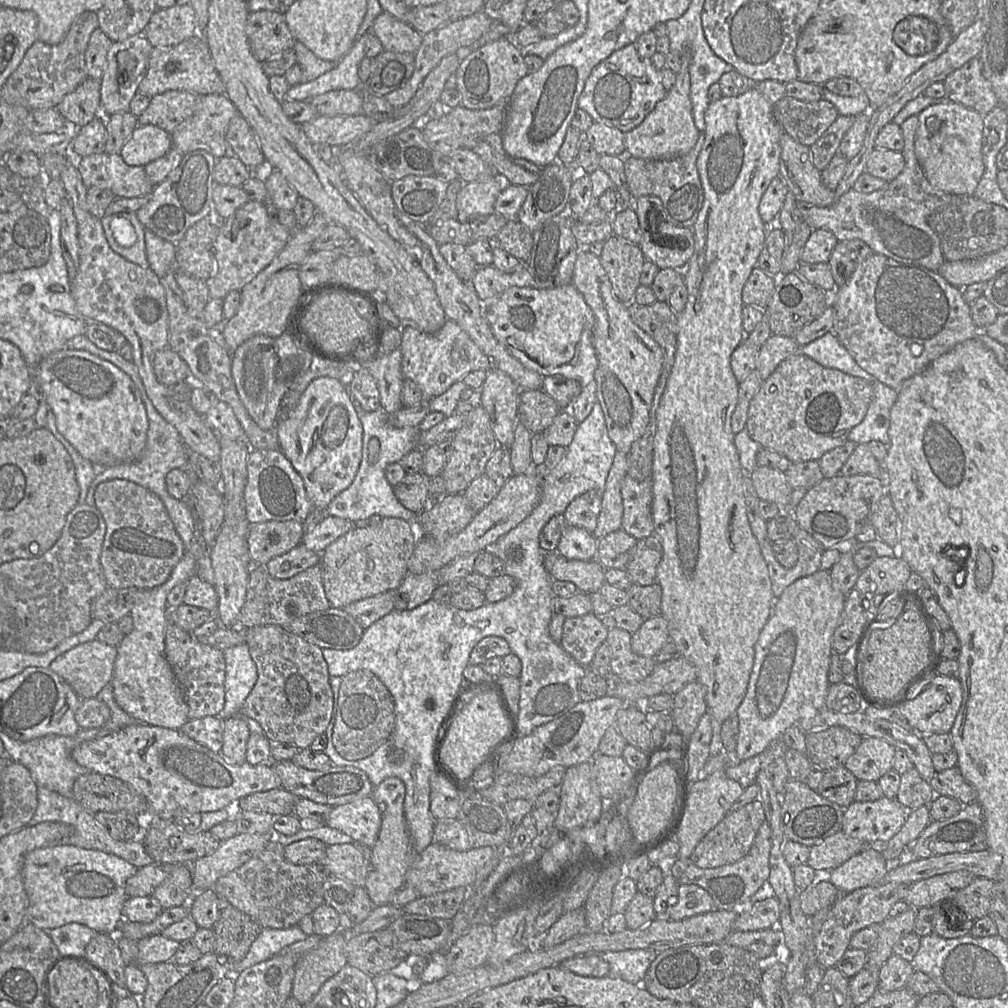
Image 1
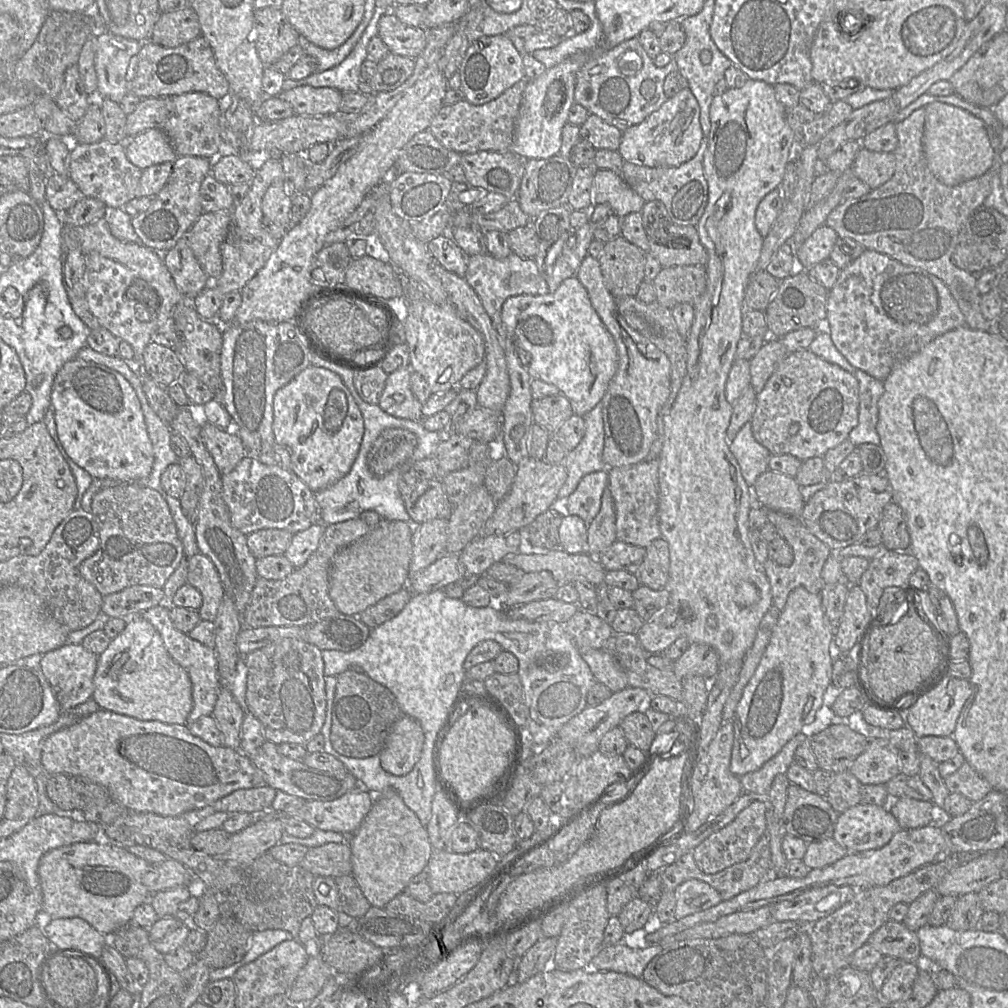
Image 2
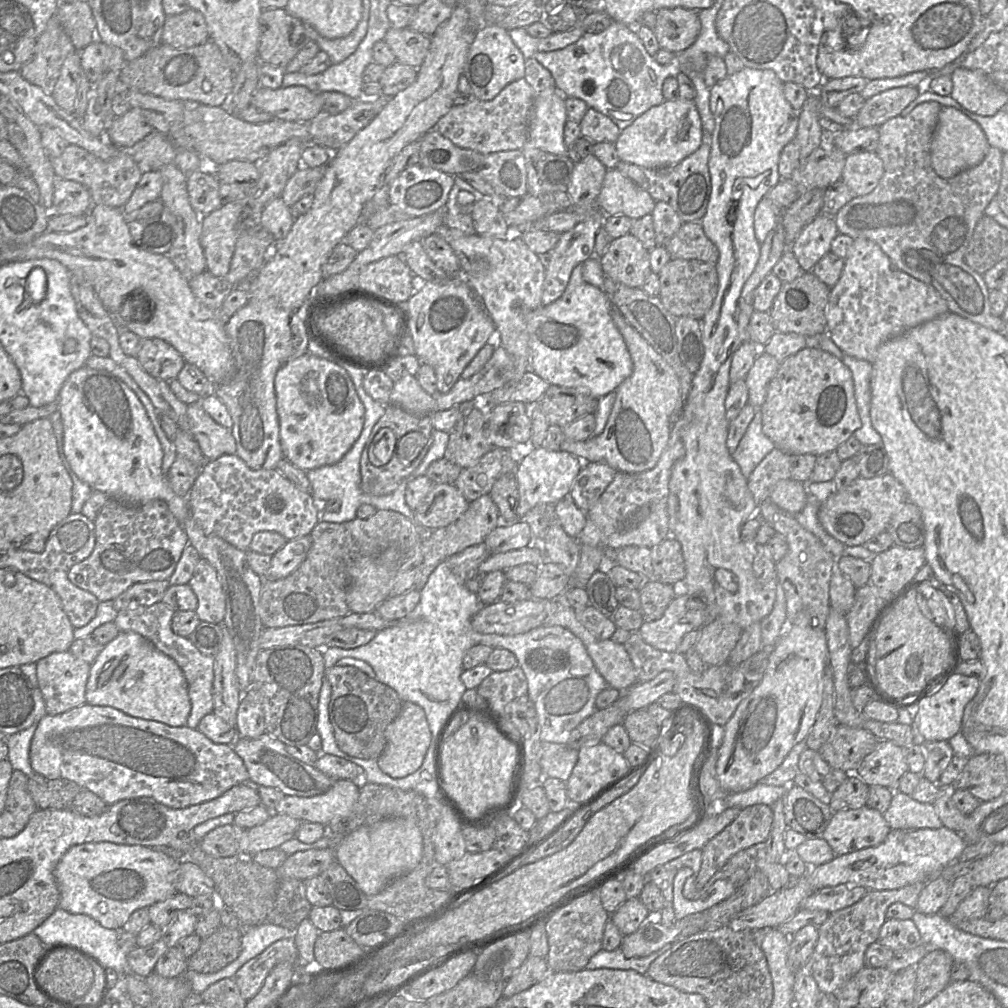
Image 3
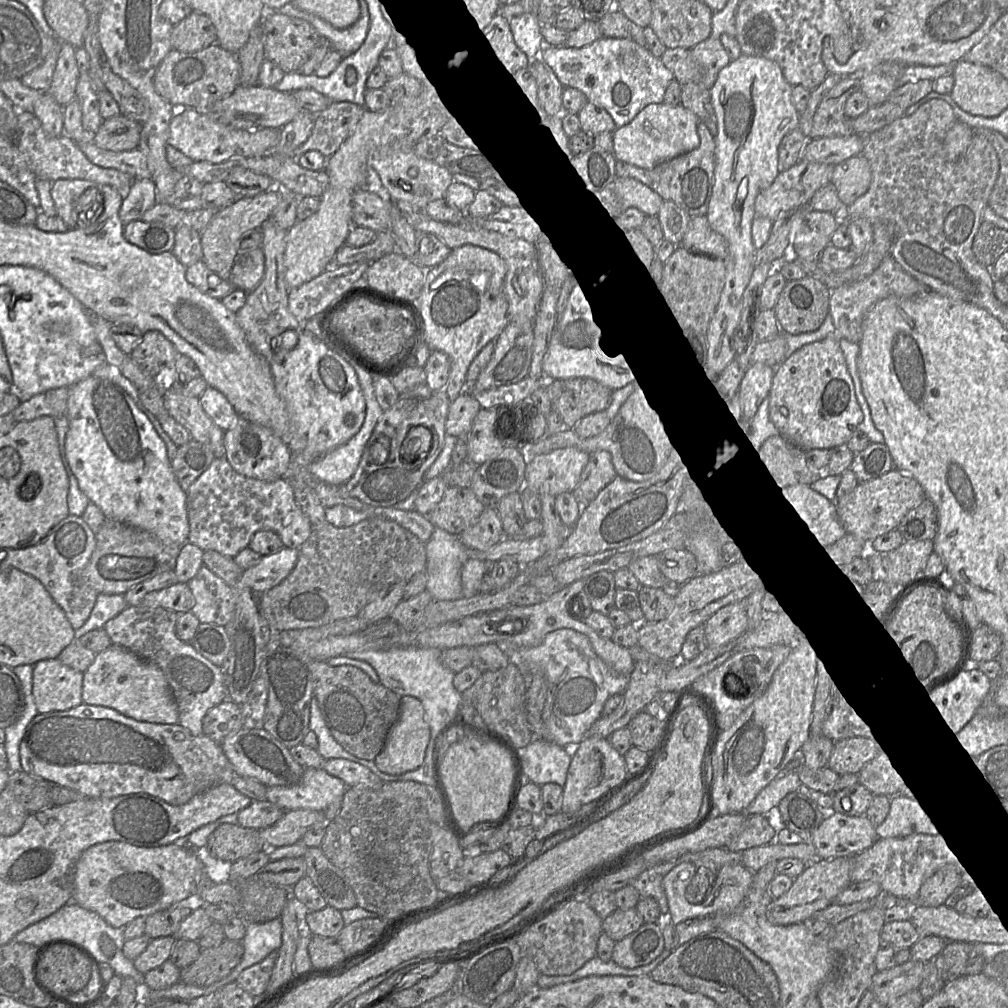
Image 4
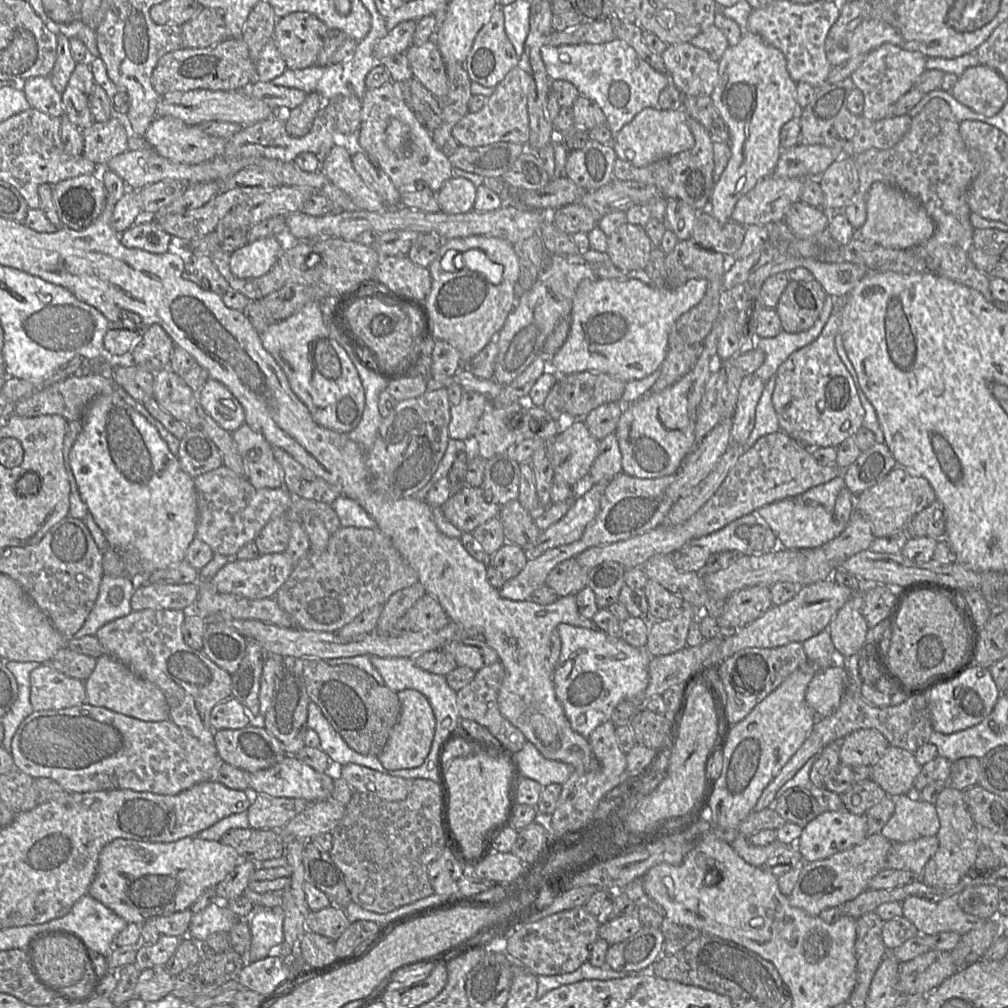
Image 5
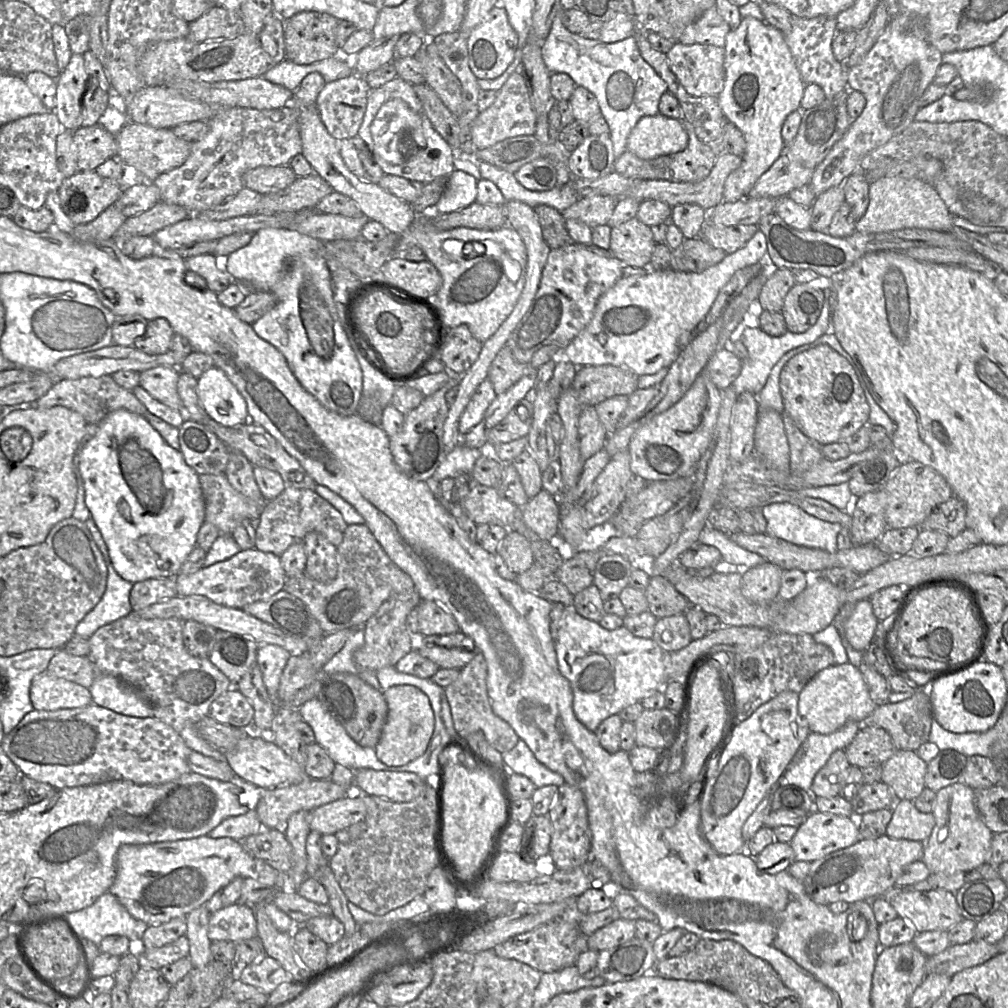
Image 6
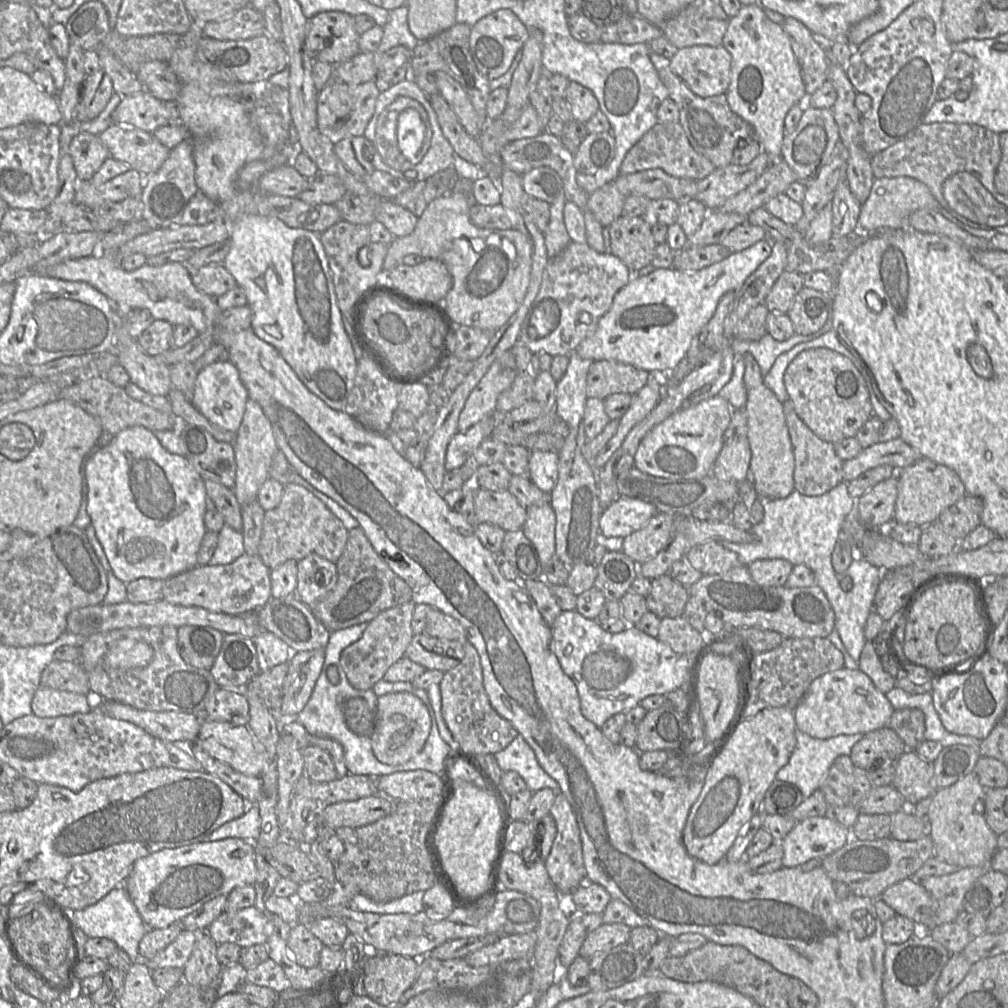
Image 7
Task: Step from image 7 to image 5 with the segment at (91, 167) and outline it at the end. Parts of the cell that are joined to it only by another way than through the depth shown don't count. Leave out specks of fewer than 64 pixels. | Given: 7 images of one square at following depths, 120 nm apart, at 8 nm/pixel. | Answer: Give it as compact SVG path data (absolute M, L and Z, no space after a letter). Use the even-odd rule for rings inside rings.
M112 116L105 122L94 122L90 127L82 130L82 135L83 155L100 168L106 168L113 157L129 149L124 121L118 116Z

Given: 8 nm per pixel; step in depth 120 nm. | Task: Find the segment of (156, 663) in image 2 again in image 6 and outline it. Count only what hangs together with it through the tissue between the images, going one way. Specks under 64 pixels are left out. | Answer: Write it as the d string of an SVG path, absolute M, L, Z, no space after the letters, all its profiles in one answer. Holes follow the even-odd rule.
M98 674L89 690L94 704L127 716L153 717L151 704L136 689L114 676Z

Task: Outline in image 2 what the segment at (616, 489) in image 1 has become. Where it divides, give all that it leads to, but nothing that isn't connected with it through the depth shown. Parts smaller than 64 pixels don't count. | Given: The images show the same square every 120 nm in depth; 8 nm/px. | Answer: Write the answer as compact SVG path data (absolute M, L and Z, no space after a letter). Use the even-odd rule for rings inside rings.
M606 487L602 494L599 513L588 523L586 553L597 558L616 540L615 506L611 492Z

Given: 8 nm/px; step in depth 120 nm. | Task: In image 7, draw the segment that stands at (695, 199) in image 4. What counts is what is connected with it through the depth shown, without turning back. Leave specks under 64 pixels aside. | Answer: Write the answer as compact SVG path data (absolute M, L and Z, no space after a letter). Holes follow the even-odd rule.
M678 122L656 123L628 151L620 168L621 174L631 174L648 169L661 169L677 178L703 179L716 167L691 146L685 131Z

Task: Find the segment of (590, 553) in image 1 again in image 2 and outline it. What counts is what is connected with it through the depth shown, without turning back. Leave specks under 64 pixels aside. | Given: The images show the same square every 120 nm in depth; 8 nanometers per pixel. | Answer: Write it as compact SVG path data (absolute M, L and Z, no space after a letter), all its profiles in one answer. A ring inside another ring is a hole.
M563 511L558 529L559 548L569 554L581 554L587 551L588 524L579 516Z

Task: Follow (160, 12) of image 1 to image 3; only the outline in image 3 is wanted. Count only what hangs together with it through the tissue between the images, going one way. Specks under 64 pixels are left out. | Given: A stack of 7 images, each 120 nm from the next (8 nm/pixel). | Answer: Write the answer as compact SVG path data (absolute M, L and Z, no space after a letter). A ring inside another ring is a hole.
M189 8L181 14L166 17L161 44L187 49L209 40L209 29L201 12Z

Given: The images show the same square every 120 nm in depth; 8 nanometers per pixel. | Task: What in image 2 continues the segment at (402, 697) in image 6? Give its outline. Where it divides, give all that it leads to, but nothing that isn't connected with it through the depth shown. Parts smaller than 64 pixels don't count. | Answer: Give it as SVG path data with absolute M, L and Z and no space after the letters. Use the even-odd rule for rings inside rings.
M402 715L391 727L380 751L381 767L389 774L405 776L421 757L424 733L418 720Z

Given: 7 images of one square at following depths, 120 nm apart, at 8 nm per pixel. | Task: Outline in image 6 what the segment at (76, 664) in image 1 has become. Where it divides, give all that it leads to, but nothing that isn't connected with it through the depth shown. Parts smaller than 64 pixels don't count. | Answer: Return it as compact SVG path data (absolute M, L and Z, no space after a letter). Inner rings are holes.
M47 669L33 678L30 700L35 710L45 711L79 708L93 703L89 688L56 677Z

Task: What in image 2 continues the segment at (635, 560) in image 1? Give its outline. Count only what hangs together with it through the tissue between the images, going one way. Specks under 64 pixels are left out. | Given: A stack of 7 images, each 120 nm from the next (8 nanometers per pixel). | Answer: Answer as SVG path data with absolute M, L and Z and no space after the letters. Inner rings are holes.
M661 536L645 549L646 555L636 574L639 582L652 590L666 588L670 568L668 542Z

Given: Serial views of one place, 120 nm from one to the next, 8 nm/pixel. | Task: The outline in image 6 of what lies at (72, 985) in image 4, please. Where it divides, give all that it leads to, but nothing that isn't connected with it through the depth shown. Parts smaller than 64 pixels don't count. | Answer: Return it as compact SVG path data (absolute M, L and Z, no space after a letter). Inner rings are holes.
M55 920L44 926L30 929L24 940L24 950L31 962L32 970L50 982L60 982L75 976L79 963L78 937L71 934L67 923Z

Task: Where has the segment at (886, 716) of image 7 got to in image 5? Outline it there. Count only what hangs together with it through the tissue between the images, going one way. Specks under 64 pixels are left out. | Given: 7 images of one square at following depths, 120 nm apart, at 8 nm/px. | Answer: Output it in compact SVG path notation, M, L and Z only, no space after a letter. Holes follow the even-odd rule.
M844 666L819 670L810 681L805 699L819 718L832 715L839 707L847 681Z

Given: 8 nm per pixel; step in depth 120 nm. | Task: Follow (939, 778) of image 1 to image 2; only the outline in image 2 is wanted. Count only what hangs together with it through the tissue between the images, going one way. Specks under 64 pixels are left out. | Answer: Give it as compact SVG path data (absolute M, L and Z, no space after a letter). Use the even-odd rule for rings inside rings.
M967 762L955 773L947 776L944 782L950 793L959 793L977 802L990 793L993 788Z

